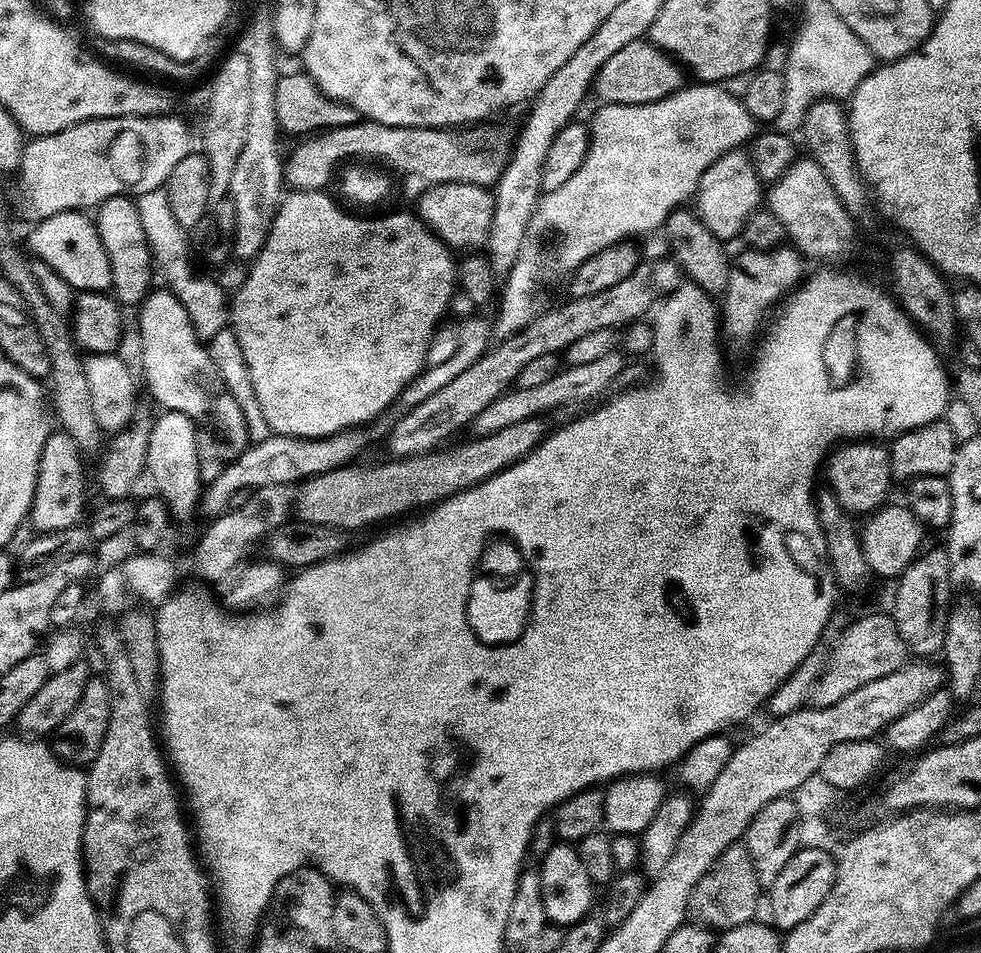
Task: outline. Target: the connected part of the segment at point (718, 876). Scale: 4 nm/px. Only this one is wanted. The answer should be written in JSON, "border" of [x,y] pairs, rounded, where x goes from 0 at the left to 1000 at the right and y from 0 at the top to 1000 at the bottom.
{"border":[[[758,885],[745,886],[726,906],[724,913],[716,917],[712,930],[707,930],[701,948],[700,964],[726,976],[768,969],[772,964],[771,956],[777,953],[777,933],[771,920],[772,910]]]}

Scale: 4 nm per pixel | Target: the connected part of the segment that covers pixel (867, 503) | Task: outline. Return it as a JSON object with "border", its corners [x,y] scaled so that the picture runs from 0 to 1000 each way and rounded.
{"border":[[[874,460],[847,471],[842,480],[843,511],[870,542],[881,544],[901,532],[906,524],[905,515],[911,511],[905,470],[897,466],[900,465],[889,460]]]}

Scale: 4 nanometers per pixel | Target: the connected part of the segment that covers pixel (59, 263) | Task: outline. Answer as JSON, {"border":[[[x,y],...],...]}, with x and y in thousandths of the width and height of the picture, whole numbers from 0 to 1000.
{"border":[[[85,221],[60,222],[45,231],[38,231],[32,236],[33,244],[29,248],[28,263],[34,270],[54,281],[62,289],[74,304],[88,306],[110,306],[113,303],[112,273],[101,250],[97,230]]]}

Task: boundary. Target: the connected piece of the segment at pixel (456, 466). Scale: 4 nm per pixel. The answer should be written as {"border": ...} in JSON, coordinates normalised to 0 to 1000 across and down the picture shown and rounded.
{"border":[[[540,438],[502,455],[482,456],[474,466],[465,466],[462,470],[453,468],[448,472],[427,474],[424,478],[394,481],[380,491],[365,491],[363,487],[341,491],[326,499],[315,499],[305,509],[300,537],[311,550],[336,552],[359,560],[362,554],[375,554],[386,546],[411,542],[408,540],[419,533],[431,534],[457,524],[464,516],[487,510],[495,502],[536,481],[536,476],[551,466],[556,456],[556,442]]]}

